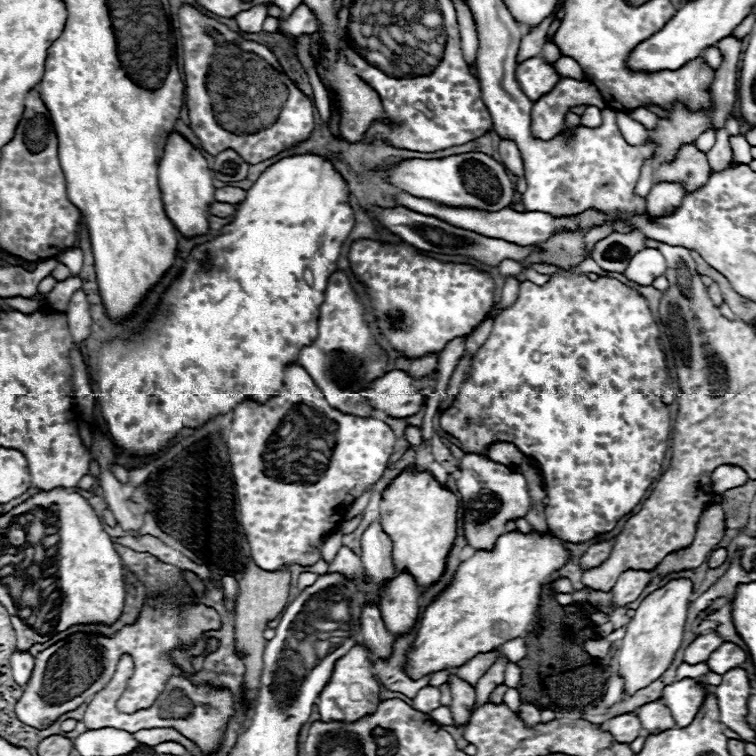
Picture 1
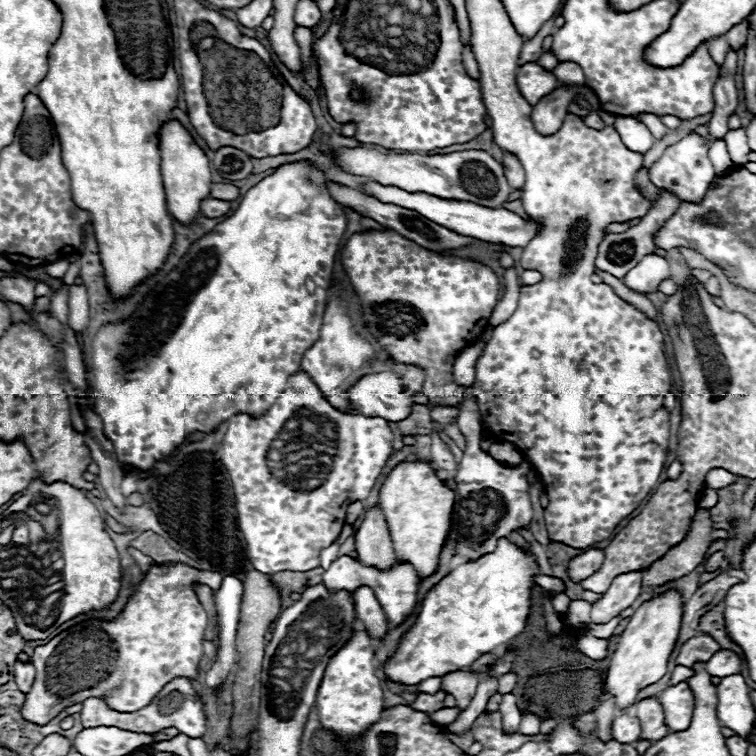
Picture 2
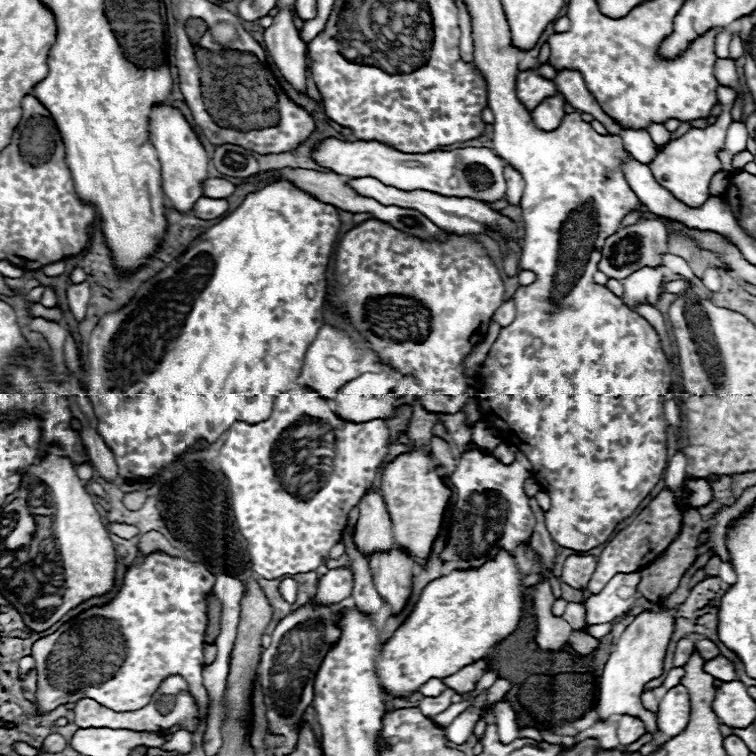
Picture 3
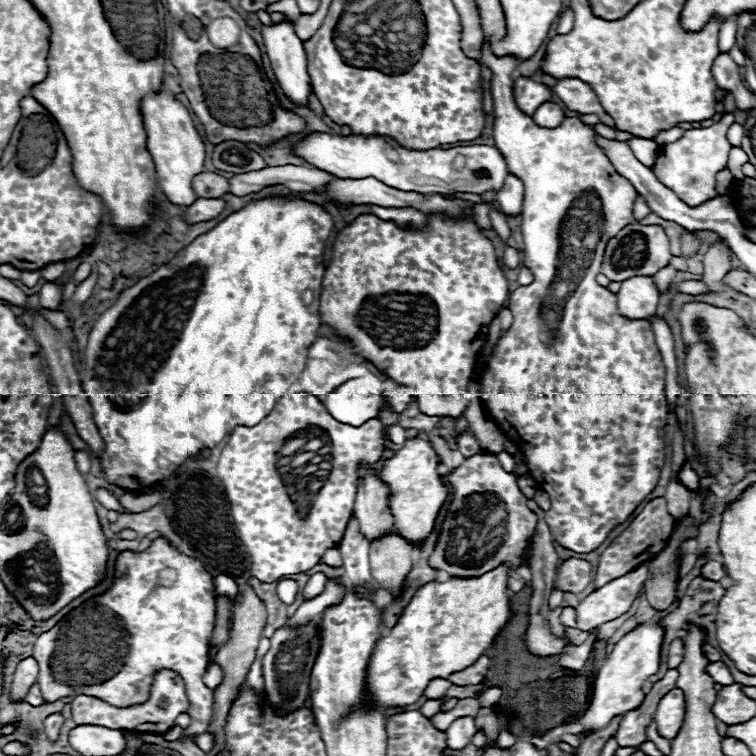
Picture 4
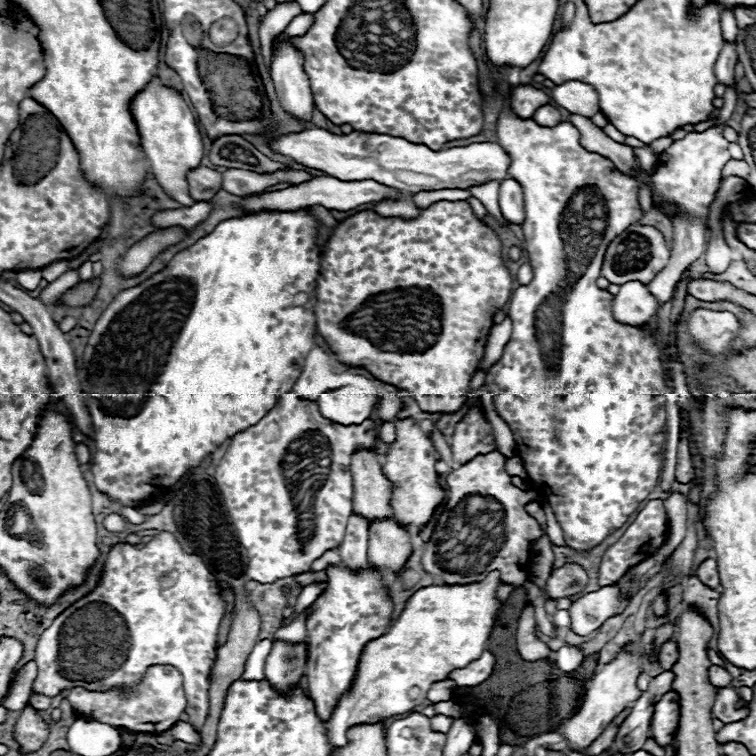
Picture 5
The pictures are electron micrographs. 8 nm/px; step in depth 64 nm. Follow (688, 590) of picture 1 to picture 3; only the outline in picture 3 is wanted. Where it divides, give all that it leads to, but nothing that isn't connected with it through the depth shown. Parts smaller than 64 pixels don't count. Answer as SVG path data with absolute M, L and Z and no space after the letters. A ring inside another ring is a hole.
M666 604L658 606L656 610L644 610L640 612L634 622L622 632L620 640L614 644L612 654L604 666L604 672L598 678L600 698L596 712L602 720L614 716L614 714L630 714L642 718L646 732L652 734L653 741L657 748L660 748L670 737L658 730L657 722L650 712L646 712L640 704L640 694L644 686L664 674L664 656L668 642L674 632L674 610L666 608Z

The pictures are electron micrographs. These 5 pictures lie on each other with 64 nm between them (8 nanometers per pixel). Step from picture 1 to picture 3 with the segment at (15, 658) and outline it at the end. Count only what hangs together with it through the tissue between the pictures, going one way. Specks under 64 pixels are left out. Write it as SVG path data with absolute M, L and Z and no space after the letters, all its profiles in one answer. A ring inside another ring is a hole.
M30 670L30 672L26 674L26 678L24 678L20 684L22 684L24 696L26 696L30 702L34 702L34 692L36 692L36 672Z

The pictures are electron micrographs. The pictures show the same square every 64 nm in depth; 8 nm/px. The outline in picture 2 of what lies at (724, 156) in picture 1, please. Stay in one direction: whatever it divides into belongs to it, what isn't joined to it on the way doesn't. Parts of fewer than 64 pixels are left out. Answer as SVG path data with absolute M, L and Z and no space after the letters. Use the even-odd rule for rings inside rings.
M724 138L716 140L714 146L710 148L710 160L714 162L714 168L716 168L718 176L722 176L722 174L726 174L726 172L730 172L734 168L734 162L730 160L730 154L728 154Z

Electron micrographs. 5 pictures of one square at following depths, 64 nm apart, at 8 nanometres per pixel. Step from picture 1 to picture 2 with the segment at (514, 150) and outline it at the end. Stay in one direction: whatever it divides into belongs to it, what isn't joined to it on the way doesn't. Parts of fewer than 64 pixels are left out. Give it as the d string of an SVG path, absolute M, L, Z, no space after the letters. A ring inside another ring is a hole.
M504 152L502 166L504 166L504 174L508 178L508 184L512 188L522 188L522 184L524 184L524 168L518 162L518 158L514 154L510 154L510 152Z

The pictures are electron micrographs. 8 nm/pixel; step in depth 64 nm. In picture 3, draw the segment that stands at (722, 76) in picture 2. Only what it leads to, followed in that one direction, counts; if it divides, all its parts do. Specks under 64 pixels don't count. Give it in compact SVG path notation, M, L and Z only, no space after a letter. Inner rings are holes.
M718 86L716 88L716 96L718 102L722 106L722 112L716 116L716 122L704 130L700 128L692 128L690 132L686 132L680 140L670 142L664 146L664 150L648 164L652 170L654 180L668 188L672 192L672 196L676 196L680 202L696 208L700 204L704 204L710 198L708 186L712 176L720 170L720 160L716 158L716 150L724 148L724 140L726 140L726 130L732 124L732 116L730 110L736 102L736 92L730 86Z

